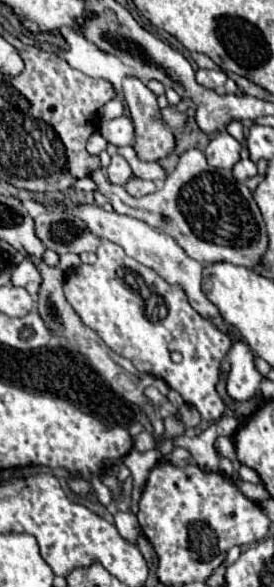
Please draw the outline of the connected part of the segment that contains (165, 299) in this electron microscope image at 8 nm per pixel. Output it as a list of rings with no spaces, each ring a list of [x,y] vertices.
[[[102,240],[96,264],[80,264],[66,272],[64,294],[82,324],[92,328],[108,348],[128,358],[138,372],[154,374],[178,390],[184,402],[200,412],[202,420],[220,420],[224,402],[214,386],[230,338],[188,304],[182,286],[168,284],[152,268],[128,258],[120,246]]]

